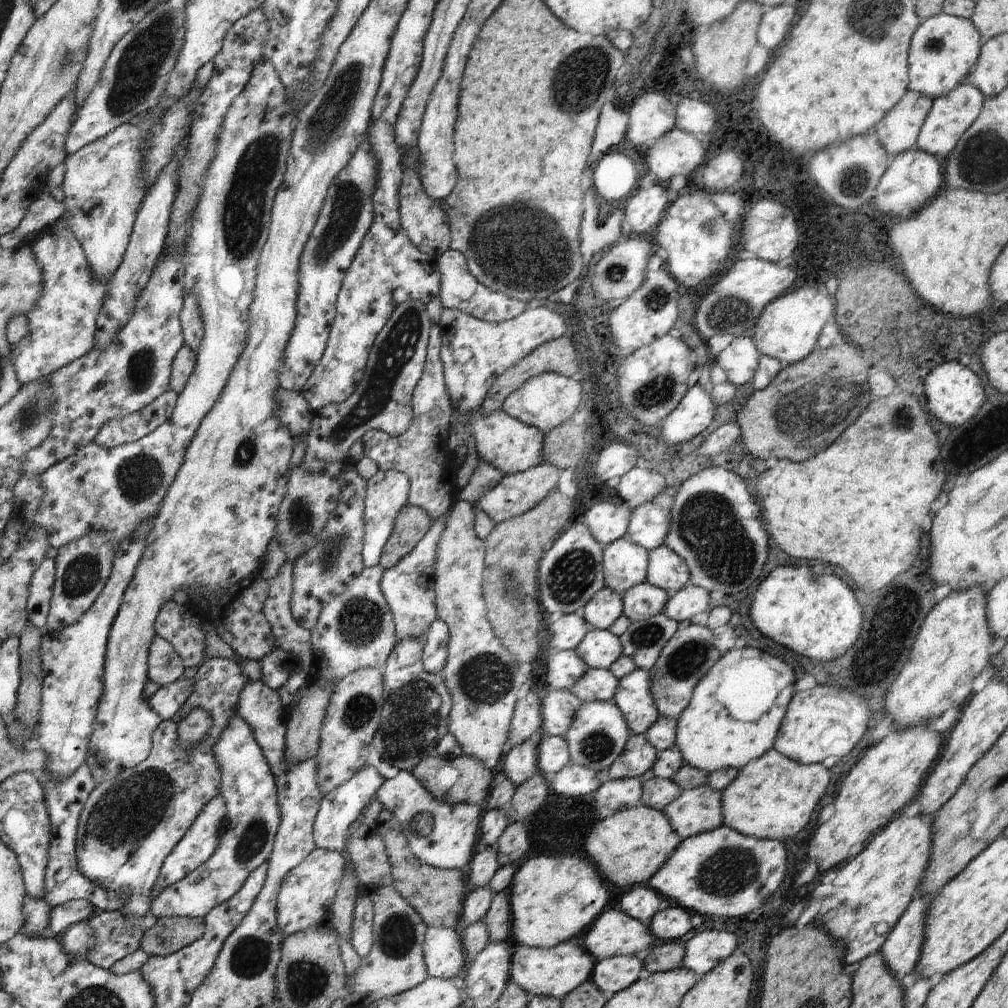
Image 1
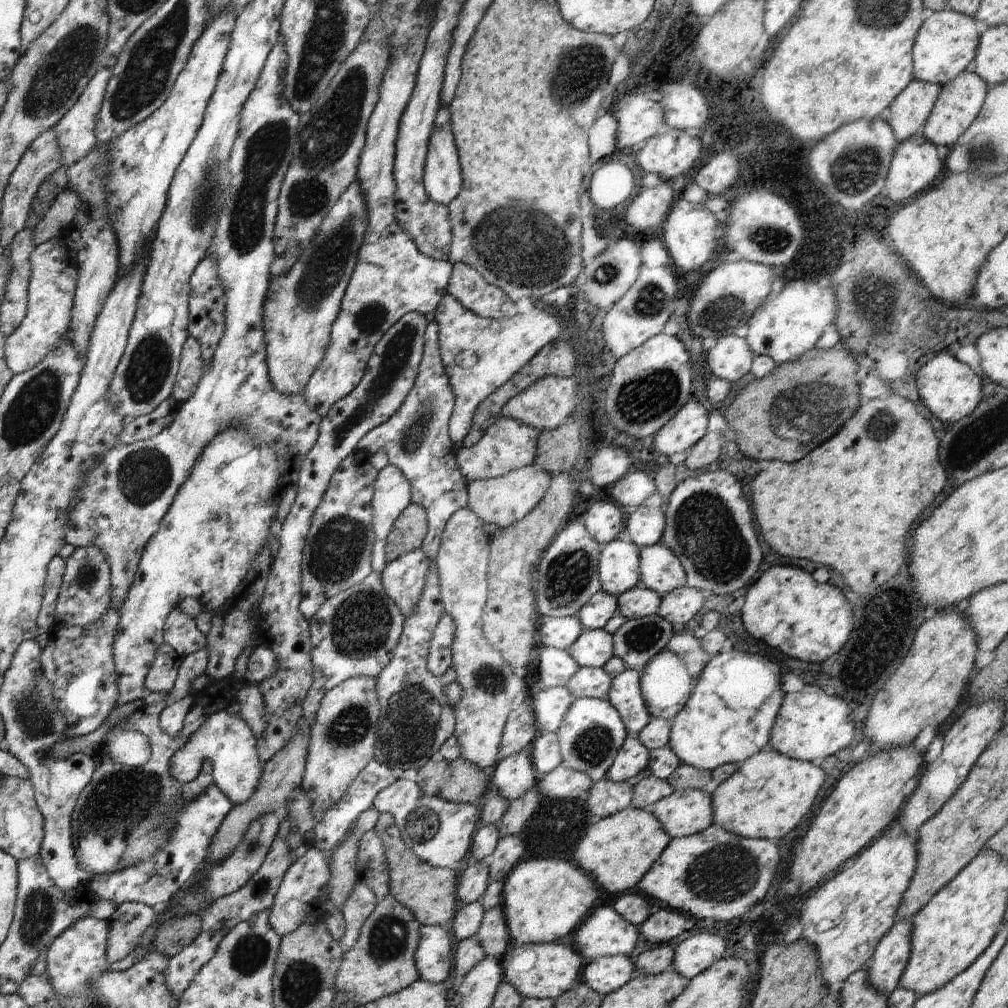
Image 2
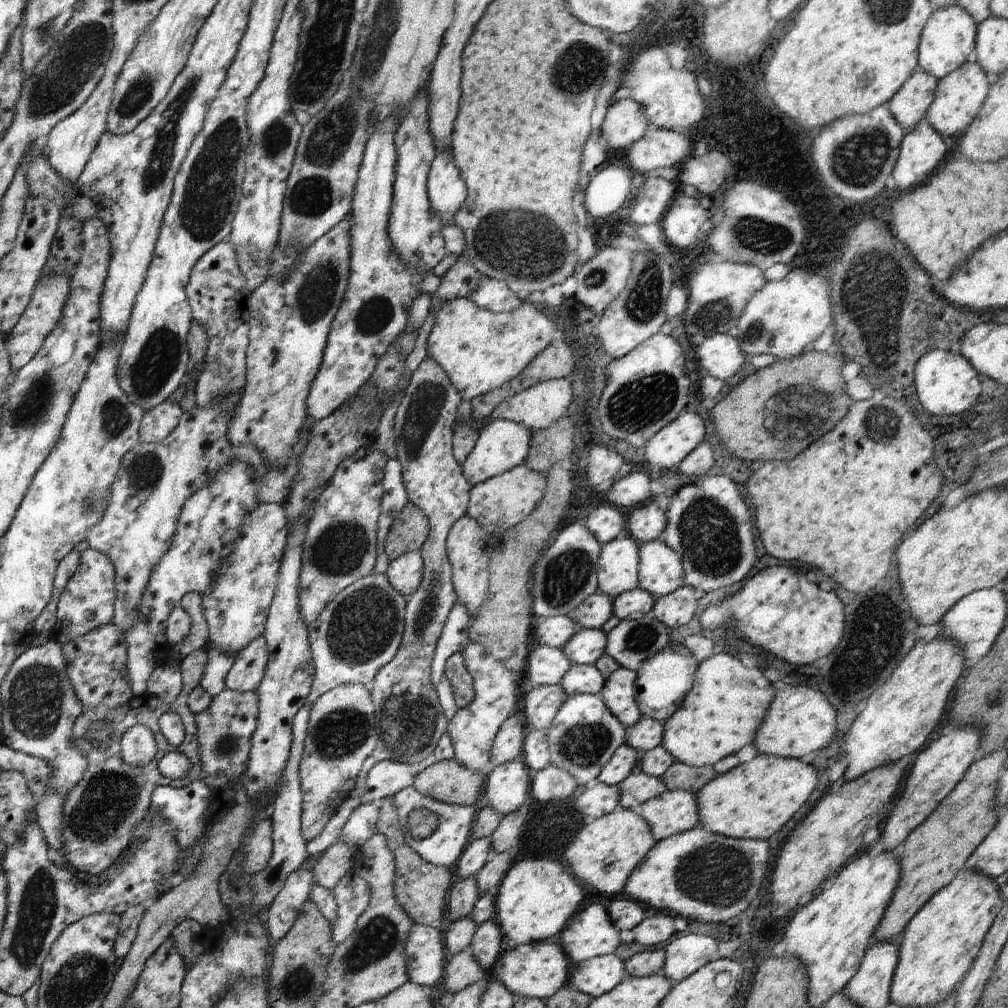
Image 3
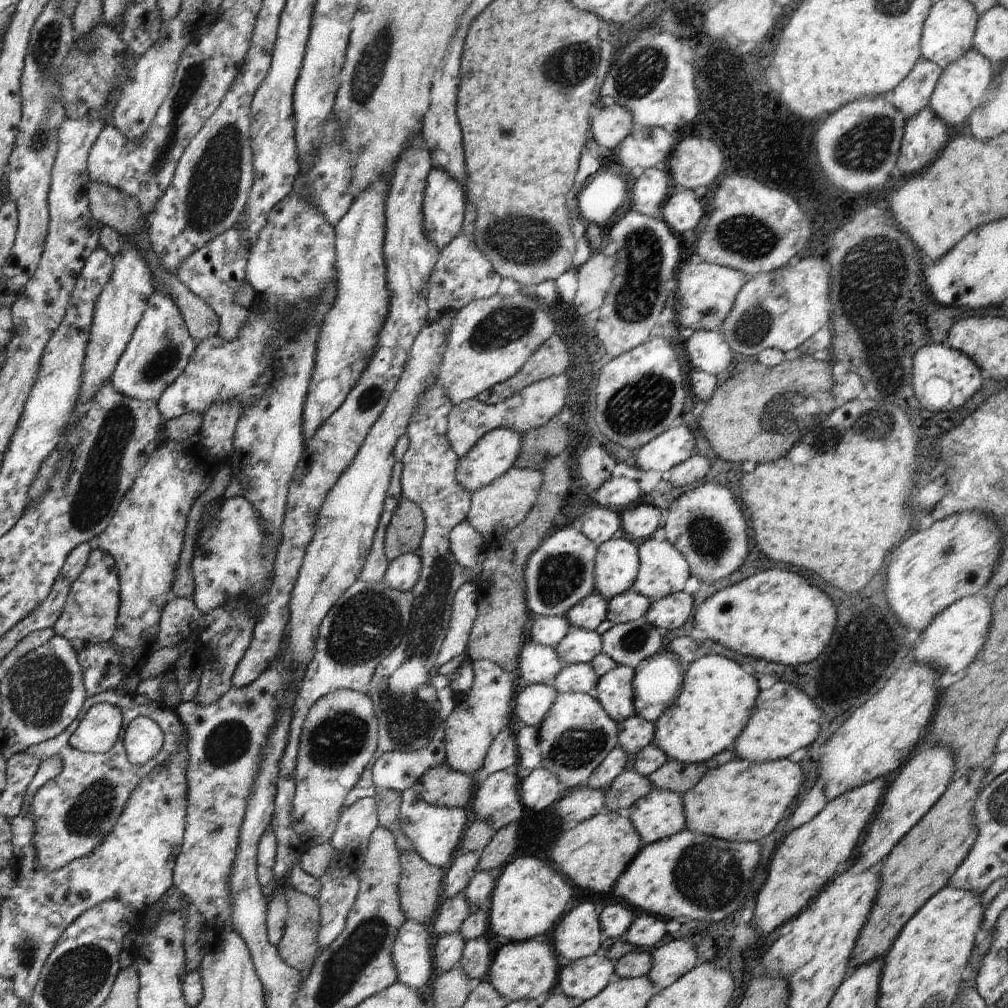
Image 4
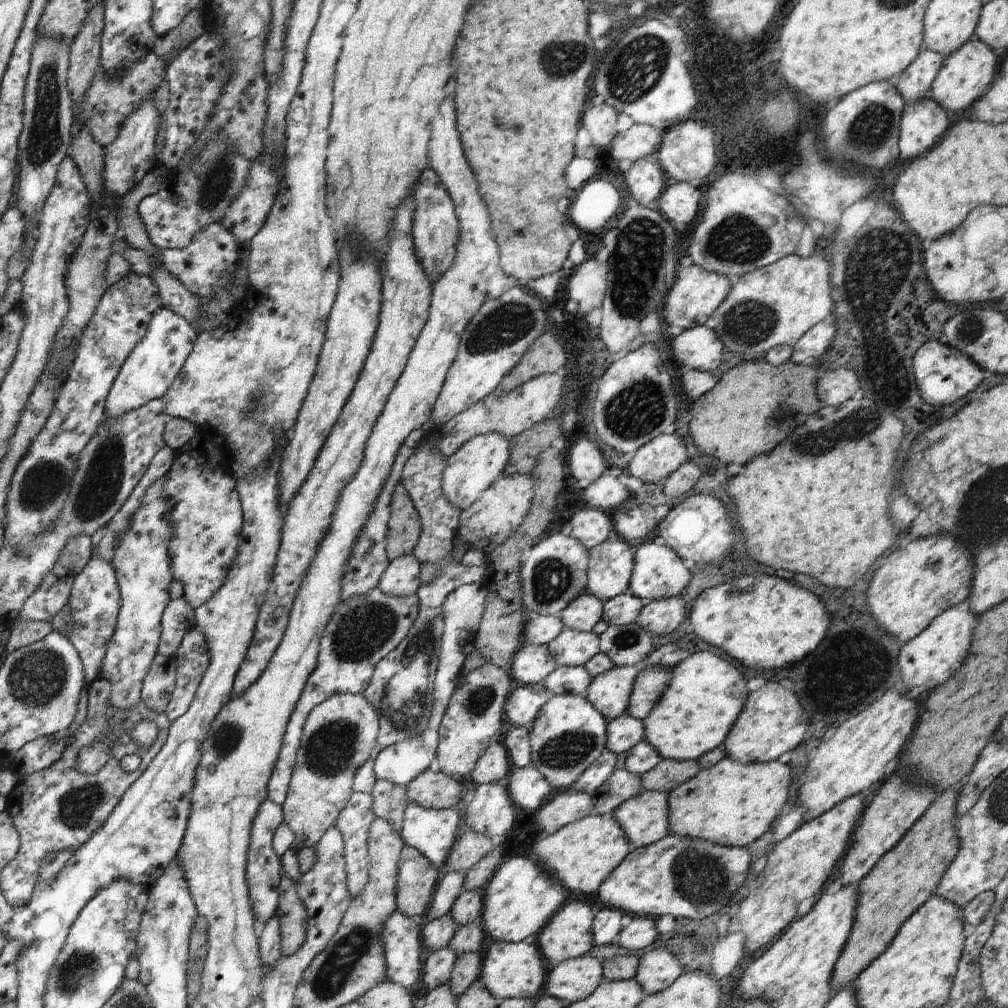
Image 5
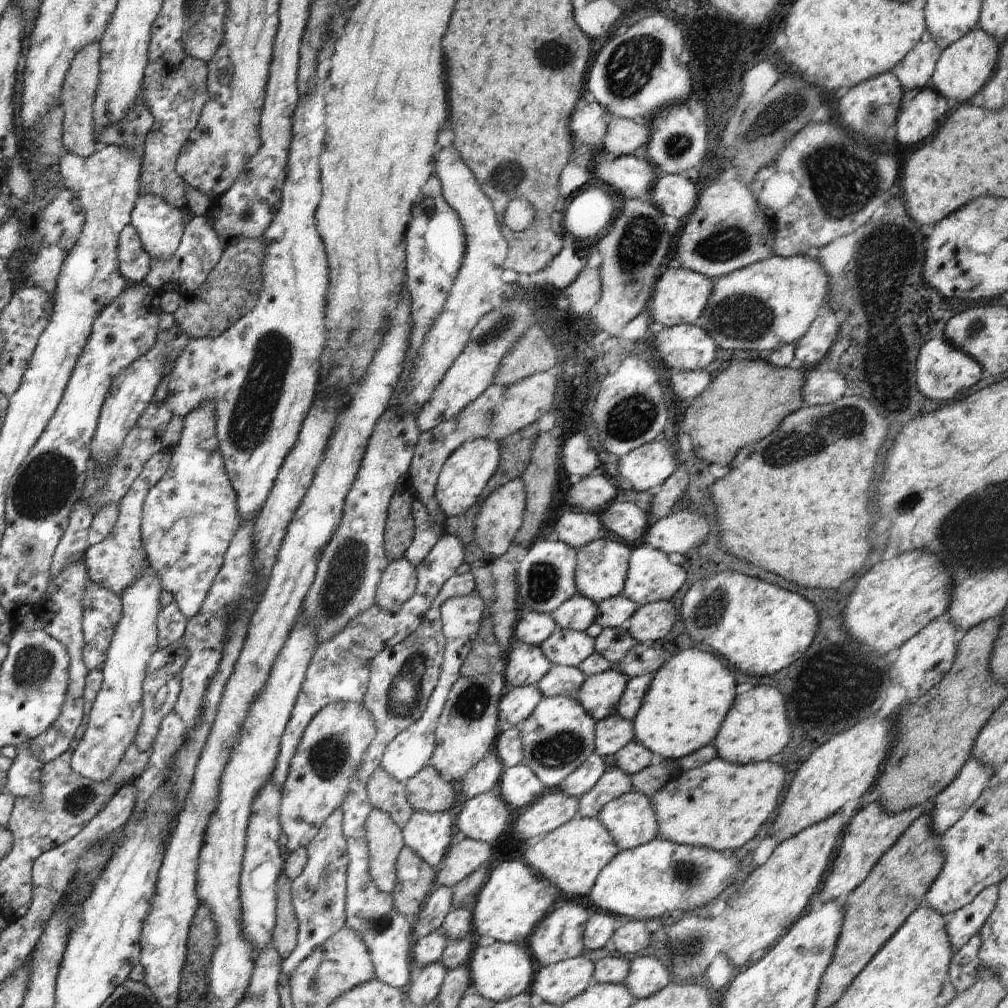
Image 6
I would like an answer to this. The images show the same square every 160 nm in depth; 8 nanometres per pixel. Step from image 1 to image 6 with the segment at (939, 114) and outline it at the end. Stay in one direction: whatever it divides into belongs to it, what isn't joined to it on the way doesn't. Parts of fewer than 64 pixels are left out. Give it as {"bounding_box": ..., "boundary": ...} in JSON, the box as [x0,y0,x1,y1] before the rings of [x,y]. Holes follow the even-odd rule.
{"bounding_box":[931,26,1000,104],"boundary":[[[979,26],[967,32],[960,40],[941,49],[941,55],[935,64],[931,78],[931,88],[938,91],[944,98],[954,98],[962,104],[981,92],[981,88],[993,75],[999,60],[1000,43]]]}

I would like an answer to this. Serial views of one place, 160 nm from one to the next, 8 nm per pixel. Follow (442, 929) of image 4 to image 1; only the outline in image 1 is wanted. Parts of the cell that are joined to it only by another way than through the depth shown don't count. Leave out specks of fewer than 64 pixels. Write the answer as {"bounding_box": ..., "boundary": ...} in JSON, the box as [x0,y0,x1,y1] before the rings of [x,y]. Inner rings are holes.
{"bounding_box":[468,846,500,891],"boundary":[[[496,846],[478,847],[469,862],[468,891],[488,887],[496,871],[500,868],[497,861]]]}

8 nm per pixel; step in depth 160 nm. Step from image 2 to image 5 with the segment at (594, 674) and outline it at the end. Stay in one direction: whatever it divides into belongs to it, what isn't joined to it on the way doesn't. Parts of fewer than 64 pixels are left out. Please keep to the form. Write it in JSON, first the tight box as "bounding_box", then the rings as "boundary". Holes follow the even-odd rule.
{"bounding_box":[542,666,593,695],"boundary":[[[557,666],[542,682],[555,695],[572,693],[584,694],[593,676],[583,666]]]}

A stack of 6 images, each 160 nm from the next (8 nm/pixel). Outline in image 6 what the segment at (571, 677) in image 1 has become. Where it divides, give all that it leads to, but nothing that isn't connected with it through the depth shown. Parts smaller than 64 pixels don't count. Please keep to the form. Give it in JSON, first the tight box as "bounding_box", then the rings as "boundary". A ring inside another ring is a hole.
{"bounding_box":[502,640,553,687],"boundary":[[[513,640],[505,655],[506,668],[502,674],[508,687],[536,684],[553,665],[540,647]]]}

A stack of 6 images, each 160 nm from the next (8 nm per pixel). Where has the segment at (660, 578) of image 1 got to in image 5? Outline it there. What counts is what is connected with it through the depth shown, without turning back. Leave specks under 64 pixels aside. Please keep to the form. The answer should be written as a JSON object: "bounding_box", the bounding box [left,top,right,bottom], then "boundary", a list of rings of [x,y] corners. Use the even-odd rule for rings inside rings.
{"bounding_box":[629,539,690,601],"boundary":[[[651,539],[635,544],[634,564],[629,580],[630,594],[643,600],[655,601],[678,597],[690,580],[690,572],[682,563],[682,558],[666,545],[654,544]]]}

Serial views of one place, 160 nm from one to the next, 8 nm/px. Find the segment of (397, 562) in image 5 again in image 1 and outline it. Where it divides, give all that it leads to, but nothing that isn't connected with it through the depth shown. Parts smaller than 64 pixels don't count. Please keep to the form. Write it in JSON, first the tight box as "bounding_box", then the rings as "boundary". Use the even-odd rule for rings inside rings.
{"bounding_box":[380,512,449,640],"boundary":[[[449,512],[441,519],[434,521],[430,530],[422,537],[422,540],[414,547],[412,552],[409,552],[402,560],[398,561],[392,568],[386,569],[380,579],[380,588],[385,596],[390,610],[393,614],[395,633],[397,640],[405,639],[406,637],[424,638],[427,628],[436,620],[437,610],[435,607],[435,588],[434,588],[434,561],[438,541],[441,539],[443,528],[445,527],[446,517]]]}

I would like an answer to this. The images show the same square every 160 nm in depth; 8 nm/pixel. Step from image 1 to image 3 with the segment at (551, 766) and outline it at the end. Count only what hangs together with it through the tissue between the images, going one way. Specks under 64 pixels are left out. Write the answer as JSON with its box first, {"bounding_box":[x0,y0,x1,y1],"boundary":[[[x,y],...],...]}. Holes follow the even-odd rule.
{"bounding_box":[522,727,551,772],"boundary":[[[528,727],[524,737],[522,762],[531,772],[539,771],[551,764],[550,757],[547,731]]]}

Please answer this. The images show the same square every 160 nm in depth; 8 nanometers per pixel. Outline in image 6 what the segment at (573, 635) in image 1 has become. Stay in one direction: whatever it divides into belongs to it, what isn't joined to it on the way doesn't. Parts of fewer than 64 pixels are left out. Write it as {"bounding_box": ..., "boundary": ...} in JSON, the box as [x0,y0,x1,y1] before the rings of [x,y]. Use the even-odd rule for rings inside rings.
{"bounding_box":[514,610,556,647],"boundary":[[[523,610],[514,629],[514,640],[539,647],[556,629],[550,613]]]}

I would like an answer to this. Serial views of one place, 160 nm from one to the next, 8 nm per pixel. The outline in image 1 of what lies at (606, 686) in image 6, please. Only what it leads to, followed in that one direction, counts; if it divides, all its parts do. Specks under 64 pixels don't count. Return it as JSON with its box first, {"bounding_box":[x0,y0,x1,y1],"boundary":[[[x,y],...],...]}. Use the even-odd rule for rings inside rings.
{"bounding_box":[612,667,660,735],"boundary":[[[638,667],[619,679],[612,703],[622,711],[634,735],[645,733],[660,718],[651,695],[649,671]]]}

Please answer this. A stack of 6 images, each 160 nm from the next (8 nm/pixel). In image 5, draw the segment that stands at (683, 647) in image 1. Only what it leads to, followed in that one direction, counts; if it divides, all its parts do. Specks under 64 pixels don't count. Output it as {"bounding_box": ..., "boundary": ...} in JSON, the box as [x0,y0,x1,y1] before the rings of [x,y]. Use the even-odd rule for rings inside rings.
{"bounding_box":[627,666,671,719],"boundary":[[[641,666],[634,679],[633,689],[627,706],[627,713],[635,719],[645,719],[664,692],[671,677],[671,667]]]}

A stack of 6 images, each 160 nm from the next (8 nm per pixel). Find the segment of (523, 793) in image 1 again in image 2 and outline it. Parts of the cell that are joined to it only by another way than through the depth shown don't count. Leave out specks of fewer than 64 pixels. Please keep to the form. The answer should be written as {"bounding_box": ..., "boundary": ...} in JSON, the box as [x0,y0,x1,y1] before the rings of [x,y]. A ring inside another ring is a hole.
{"bounding_box":[496,786,540,837],"boundary":[[[533,786],[524,796],[510,802],[508,810],[496,824],[500,837],[520,835],[524,822],[532,816],[532,812],[540,802],[538,791],[537,787]]]}

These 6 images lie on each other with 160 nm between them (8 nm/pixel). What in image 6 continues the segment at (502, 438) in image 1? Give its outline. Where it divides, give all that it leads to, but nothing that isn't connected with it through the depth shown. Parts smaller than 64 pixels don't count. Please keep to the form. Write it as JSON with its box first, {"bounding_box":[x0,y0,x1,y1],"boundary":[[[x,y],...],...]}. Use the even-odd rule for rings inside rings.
{"bounding_box":[435,439,500,517],"boundary":[[[476,439],[459,446],[441,466],[435,486],[435,497],[447,517],[465,513],[482,496],[486,483],[496,472],[500,460],[499,444],[490,439]]]}

